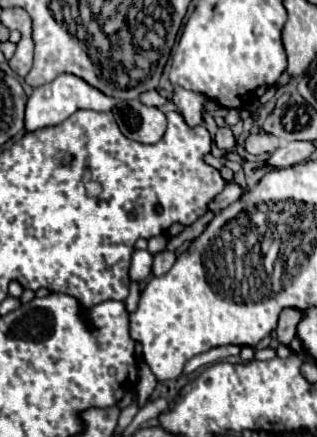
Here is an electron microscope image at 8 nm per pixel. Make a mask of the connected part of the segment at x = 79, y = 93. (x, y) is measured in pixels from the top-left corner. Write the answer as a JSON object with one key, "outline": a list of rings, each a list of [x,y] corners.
{"outline":[[[59,75],[55,81],[41,85],[33,91],[33,95],[27,99],[27,107],[25,107],[25,129],[27,131],[37,131],[43,127],[53,127],[63,123],[67,117],[71,117],[73,113],[81,111],[81,109],[91,109],[91,111],[111,111],[115,105],[113,97],[107,97],[103,93],[99,93],[99,89],[91,87],[89,83],[85,83],[83,79],[75,77],[75,75]]]}

